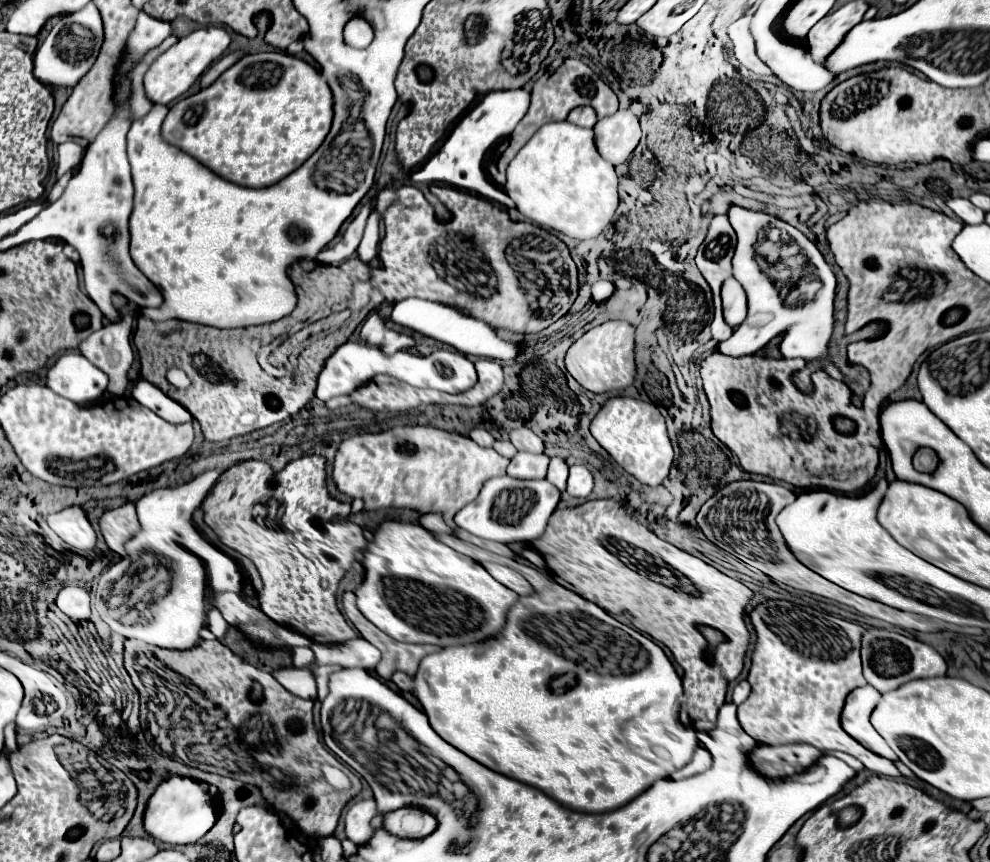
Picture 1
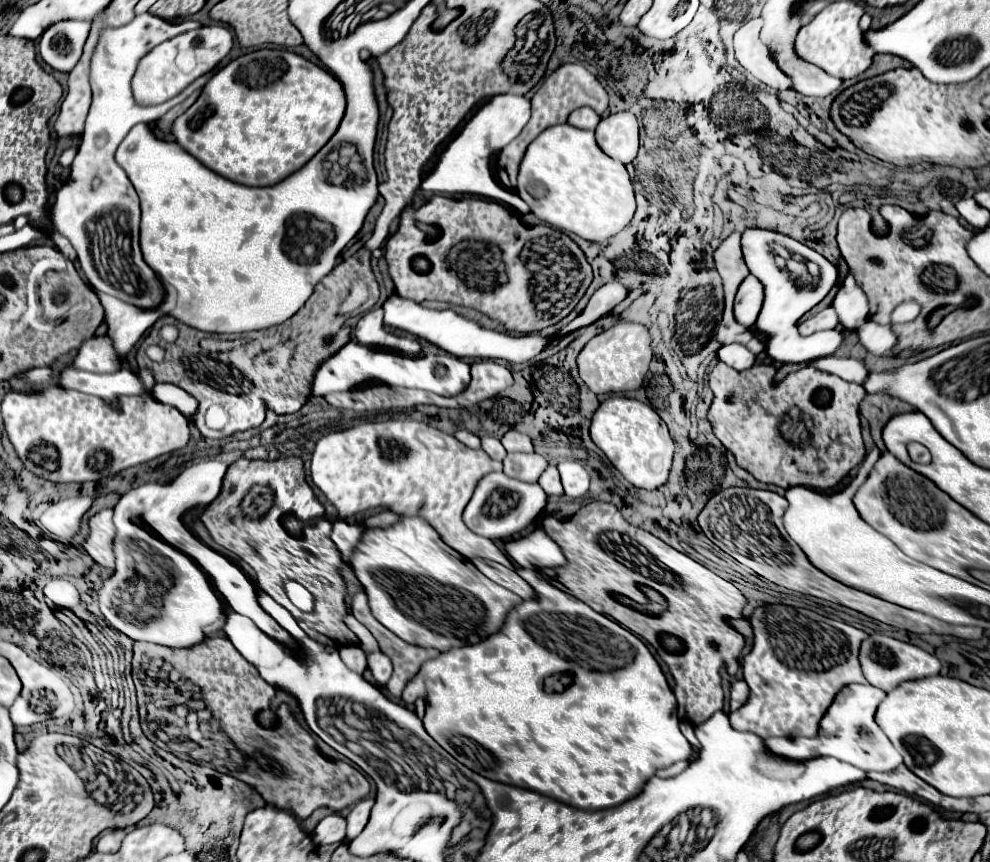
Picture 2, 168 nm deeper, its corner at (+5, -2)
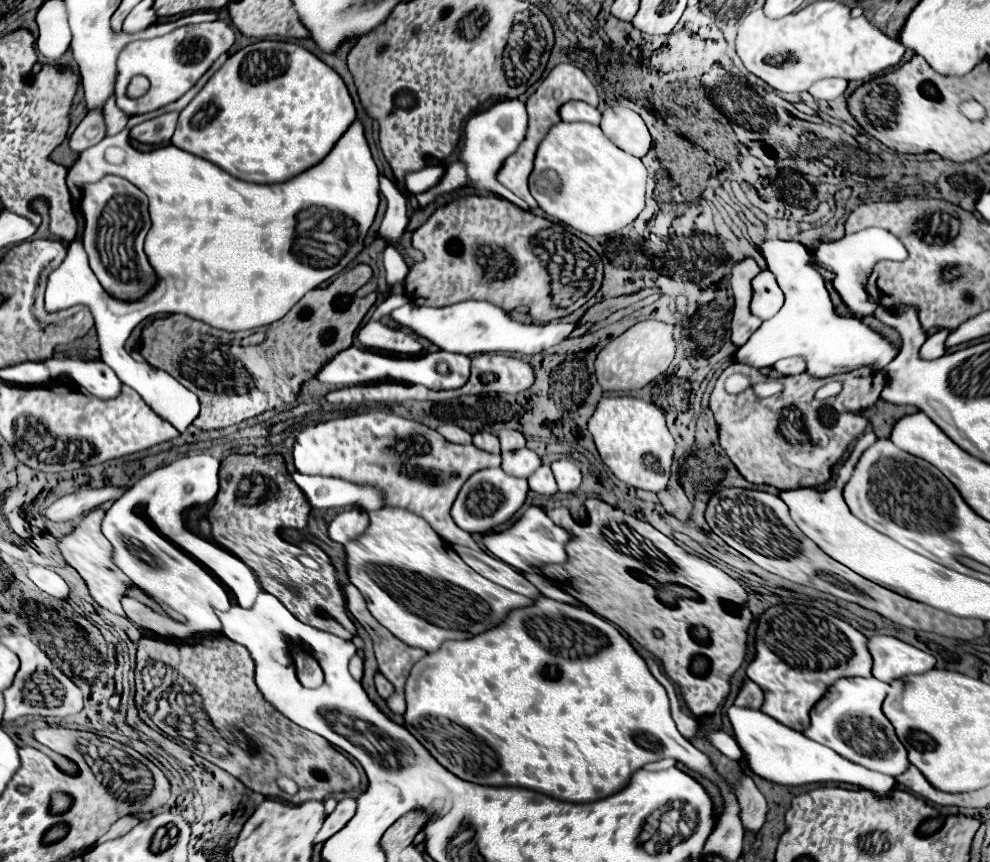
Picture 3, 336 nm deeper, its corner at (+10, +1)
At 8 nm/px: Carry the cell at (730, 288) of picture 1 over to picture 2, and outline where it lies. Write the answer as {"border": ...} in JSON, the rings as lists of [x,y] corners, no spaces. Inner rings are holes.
{"border":[[[749,275],[741,283],[741,289],[737,291],[737,305],[735,305],[737,321],[741,321],[747,327],[755,325],[763,305],[763,297],[765,297],[765,287],[755,275]]]}

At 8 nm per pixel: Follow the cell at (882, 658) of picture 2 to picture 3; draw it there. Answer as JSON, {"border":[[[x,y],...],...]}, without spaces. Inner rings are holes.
{"border":[[[872,636],[868,650],[874,658],[872,676],[882,682],[892,682],[910,674],[922,674],[934,668],[936,658],[892,636]]]}

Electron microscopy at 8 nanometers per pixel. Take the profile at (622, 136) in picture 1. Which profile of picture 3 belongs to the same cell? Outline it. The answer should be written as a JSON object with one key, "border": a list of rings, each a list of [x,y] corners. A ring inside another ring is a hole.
{"border":[[[606,108],[602,112],[600,128],[610,138],[610,142],[614,142],[616,146],[620,146],[620,150],[632,156],[642,158],[652,146],[652,138],[648,134],[644,120],[628,108]]]}

